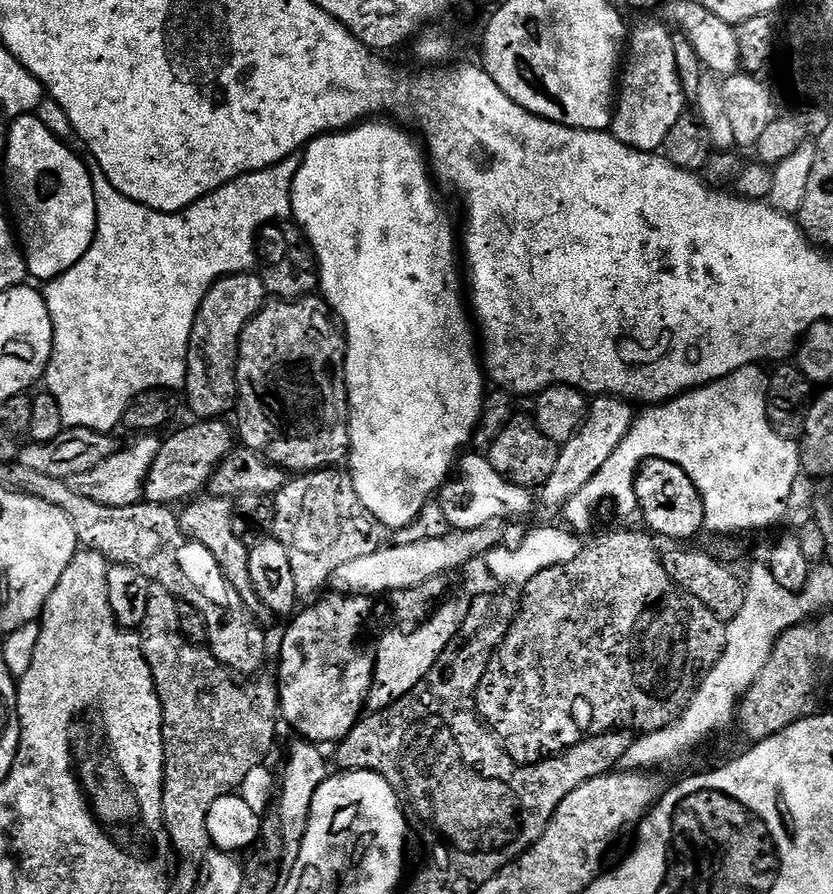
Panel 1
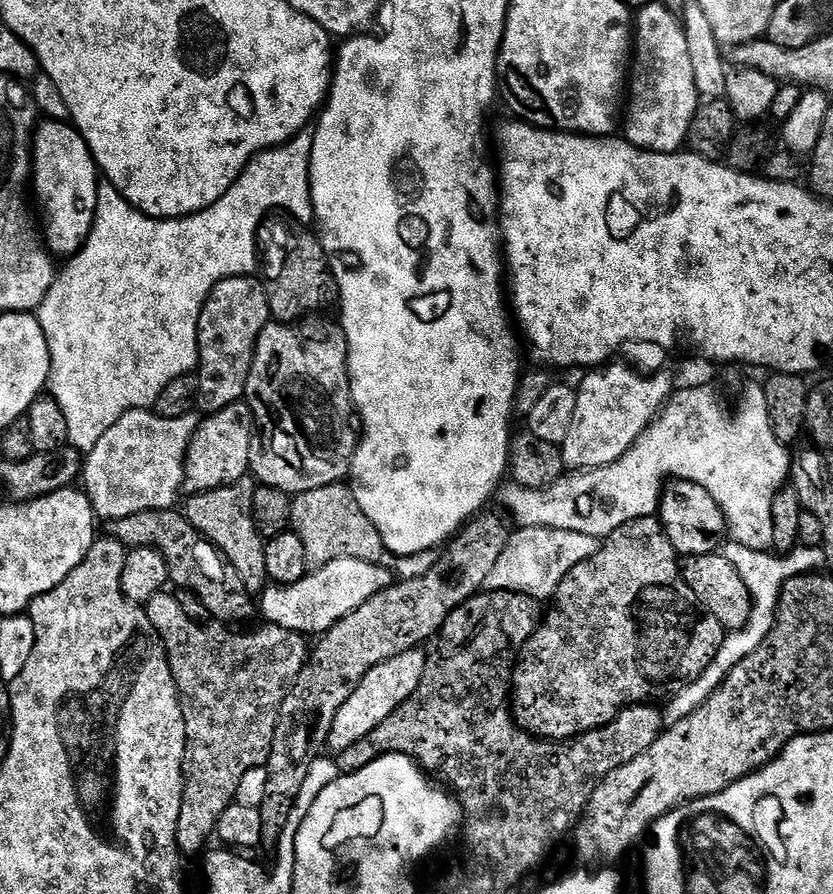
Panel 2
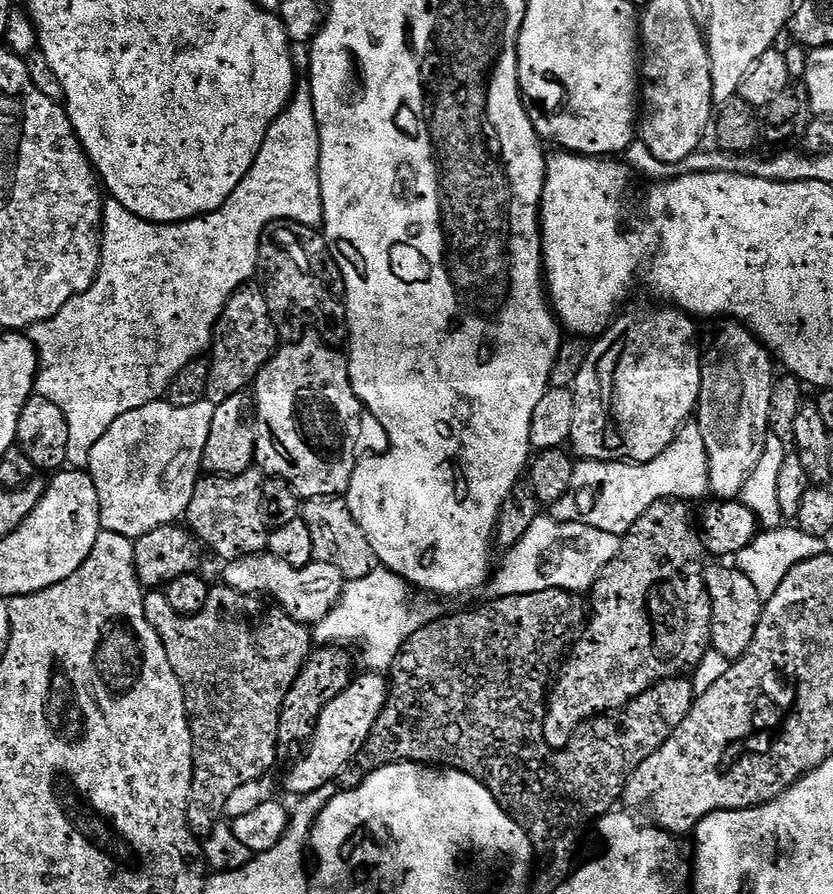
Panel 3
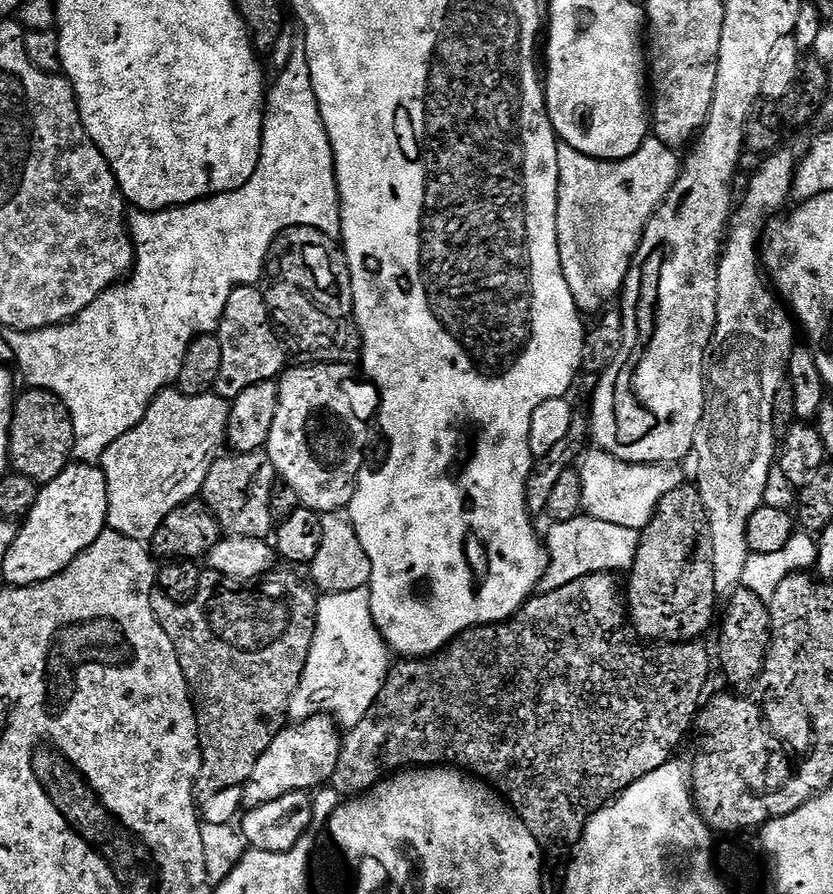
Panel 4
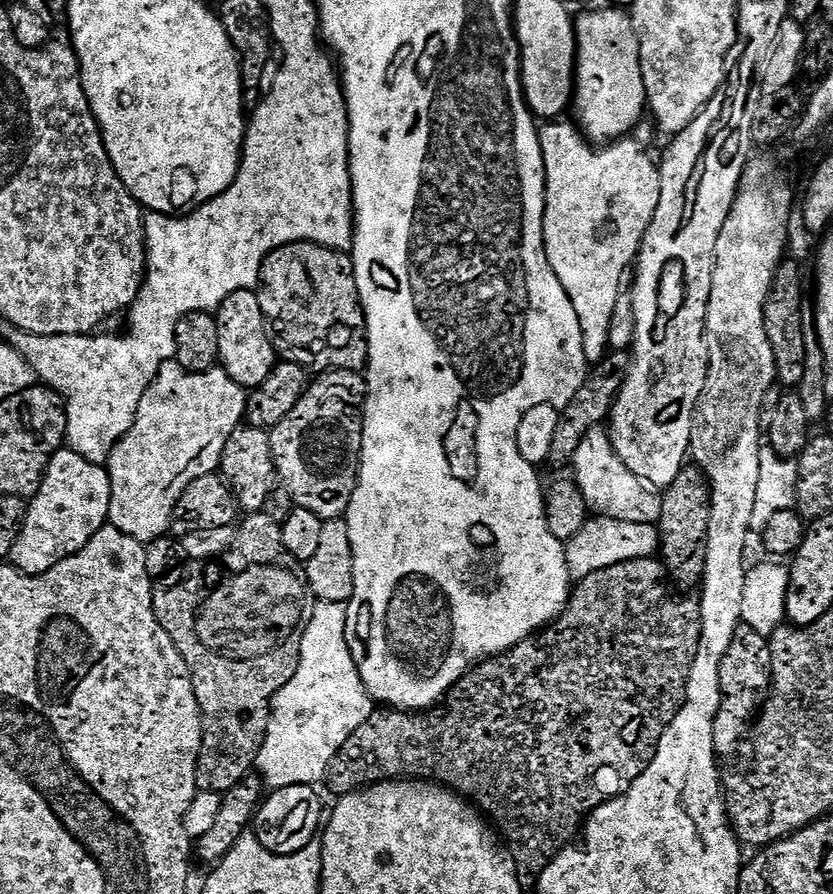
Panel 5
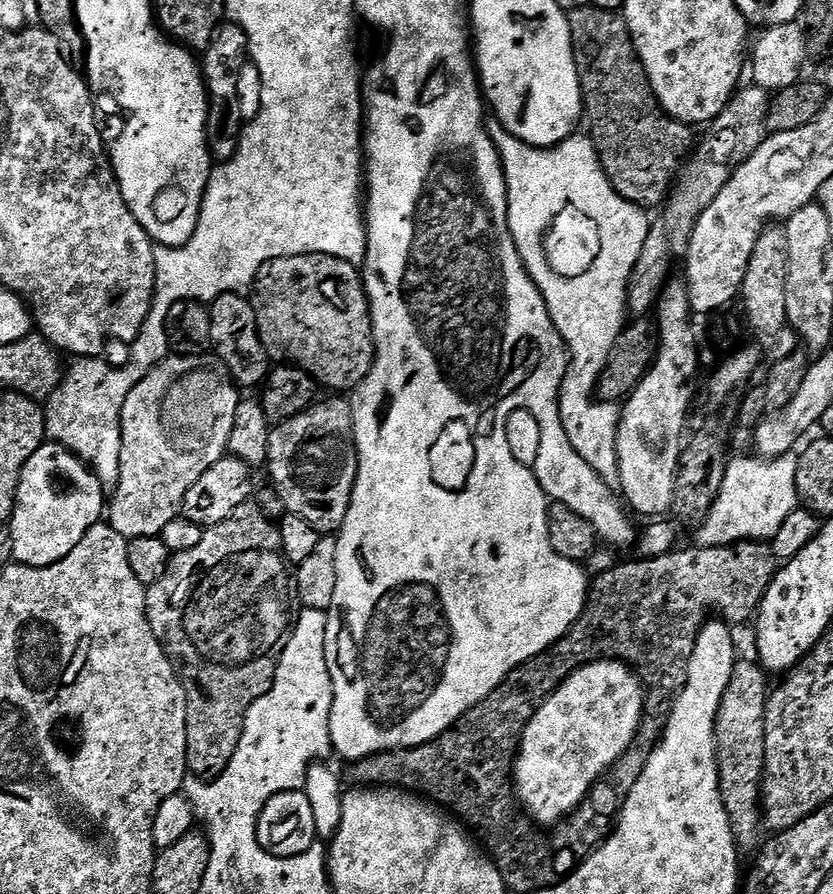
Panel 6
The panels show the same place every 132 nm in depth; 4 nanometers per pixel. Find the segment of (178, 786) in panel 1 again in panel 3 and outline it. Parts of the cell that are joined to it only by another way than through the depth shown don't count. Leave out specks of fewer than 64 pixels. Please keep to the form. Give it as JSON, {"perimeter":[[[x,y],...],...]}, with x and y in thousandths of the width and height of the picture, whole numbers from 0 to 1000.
{"perimeter":[[[270,655],[251,657],[247,678],[236,689],[215,689],[204,678],[204,673],[198,669],[196,661],[192,660],[182,660],[174,666],[173,681],[175,682],[175,696],[180,696],[180,700],[185,700],[190,714],[199,727],[199,736],[204,736],[204,745],[209,749],[209,754],[214,754],[214,763],[221,773],[221,789],[226,795],[226,811],[230,818],[230,887],[226,894],[226,924],[235,933],[248,933],[259,922],[265,921],[269,913],[269,903],[276,893],[276,888],[281,888],[281,884],[286,884],[286,879],[295,879],[295,875],[316,874],[318,871],[317,867],[330,857],[331,840],[334,840],[331,822],[334,821],[336,796],[341,793],[341,782],[348,772],[348,767],[353,767],[363,745],[370,739],[370,735],[376,728],[377,711],[371,699],[359,698],[348,687],[341,685],[333,674],[318,673],[311,666],[288,663],[283,659]]]}

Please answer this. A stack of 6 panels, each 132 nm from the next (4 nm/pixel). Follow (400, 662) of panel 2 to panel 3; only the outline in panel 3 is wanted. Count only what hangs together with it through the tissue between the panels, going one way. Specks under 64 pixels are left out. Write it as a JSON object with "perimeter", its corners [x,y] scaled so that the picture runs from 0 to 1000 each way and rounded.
{"perimeter":[[[437,752],[437,755],[429,755],[423,764],[401,781],[400,785],[393,786],[383,800],[379,815],[375,822],[375,827],[367,833],[365,847],[352,857],[351,864],[346,864],[341,868],[341,881],[351,889],[351,893],[359,893],[372,888],[377,884],[382,884],[387,879],[400,876],[405,870],[403,867],[426,848],[427,845],[433,845],[437,841],[437,832],[444,826],[449,808],[457,801],[459,794],[466,784],[466,775],[468,765],[462,755],[457,753]]]}

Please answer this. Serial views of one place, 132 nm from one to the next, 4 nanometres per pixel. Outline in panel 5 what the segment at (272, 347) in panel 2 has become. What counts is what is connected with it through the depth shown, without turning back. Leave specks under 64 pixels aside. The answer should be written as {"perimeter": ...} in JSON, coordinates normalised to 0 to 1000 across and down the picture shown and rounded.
{"perimeter":[[[407,414],[385,421],[389,422],[366,437],[345,468],[331,475],[329,497],[334,502],[334,528],[340,540],[351,547],[364,567],[393,584],[409,581],[427,551],[432,506],[437,502],[437,475],[433,462],[431,465],[423,461],[413,447],[423,443],[418,434],[436,435],[439,425],[436,419]]]}

